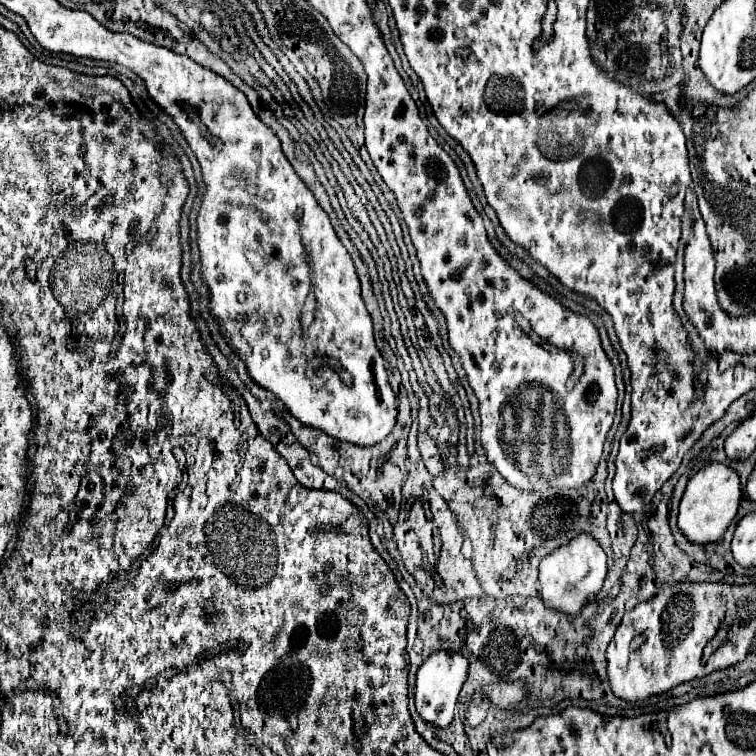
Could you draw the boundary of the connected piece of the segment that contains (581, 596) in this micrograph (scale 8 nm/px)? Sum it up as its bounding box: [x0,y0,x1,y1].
[540,533,606,615]

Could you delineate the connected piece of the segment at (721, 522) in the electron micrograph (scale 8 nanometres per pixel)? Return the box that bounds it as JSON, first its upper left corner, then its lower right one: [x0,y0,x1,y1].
[678,463,742,543]

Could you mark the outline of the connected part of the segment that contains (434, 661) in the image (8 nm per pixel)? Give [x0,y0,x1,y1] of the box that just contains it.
[416,651,468,727]

